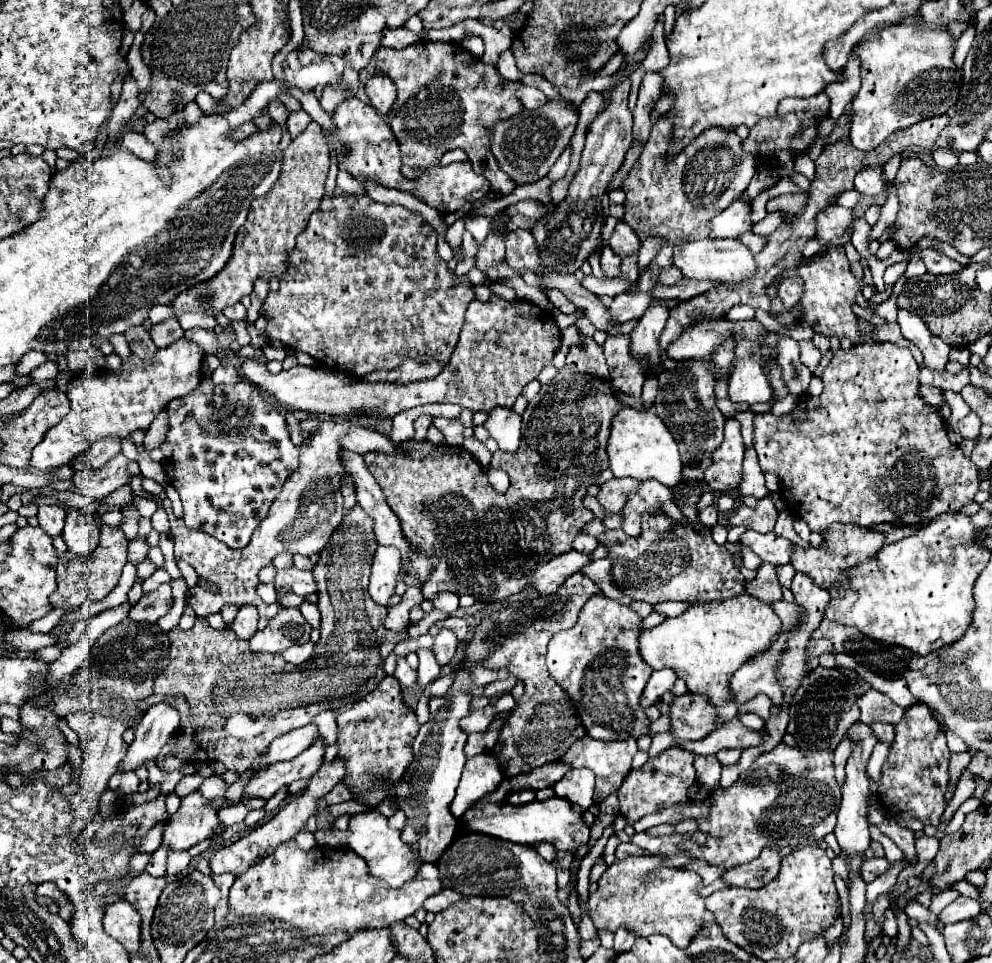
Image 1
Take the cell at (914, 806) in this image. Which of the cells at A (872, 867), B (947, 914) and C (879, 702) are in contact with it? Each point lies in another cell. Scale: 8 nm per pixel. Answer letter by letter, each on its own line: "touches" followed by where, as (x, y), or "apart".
A: apart
B: apart
C: touches (901, 718)

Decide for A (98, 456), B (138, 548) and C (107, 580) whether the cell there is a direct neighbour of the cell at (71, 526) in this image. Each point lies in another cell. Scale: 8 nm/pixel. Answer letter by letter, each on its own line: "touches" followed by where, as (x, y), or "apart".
A: apart
B: apart
C: touches (93, 550)

